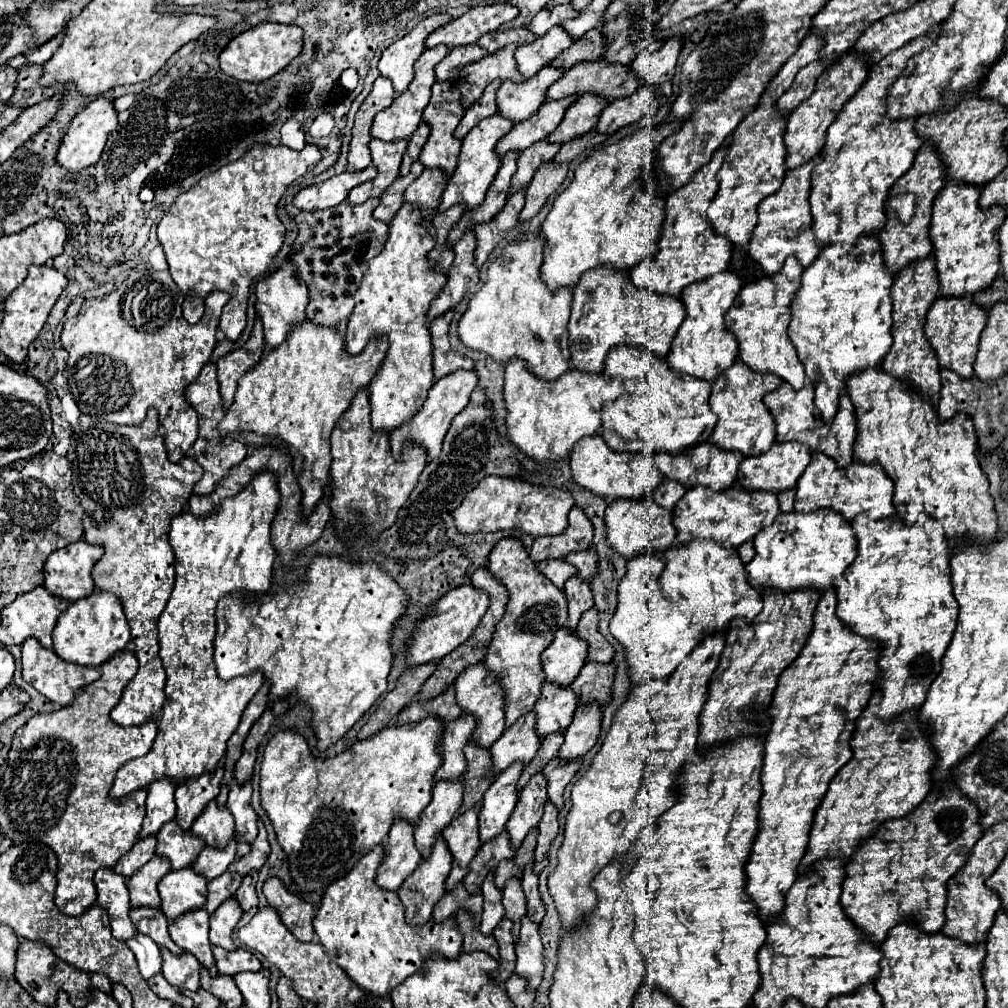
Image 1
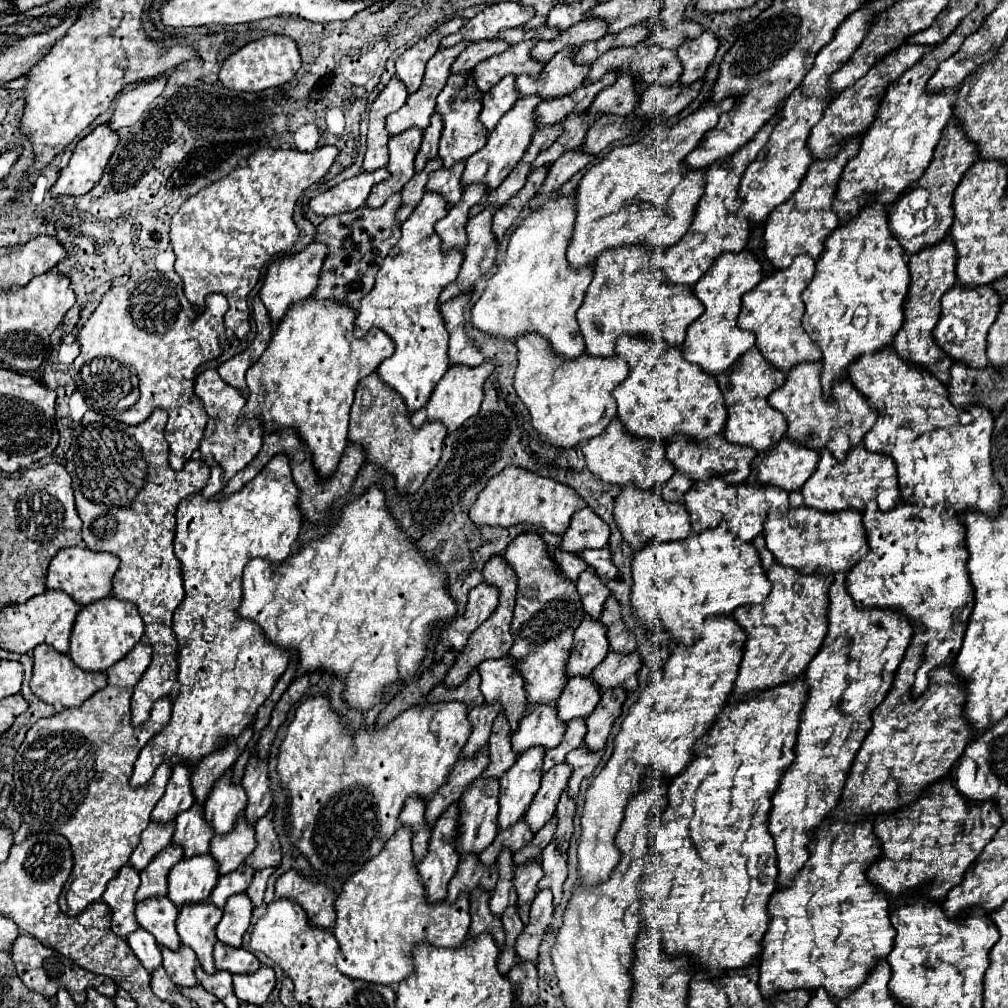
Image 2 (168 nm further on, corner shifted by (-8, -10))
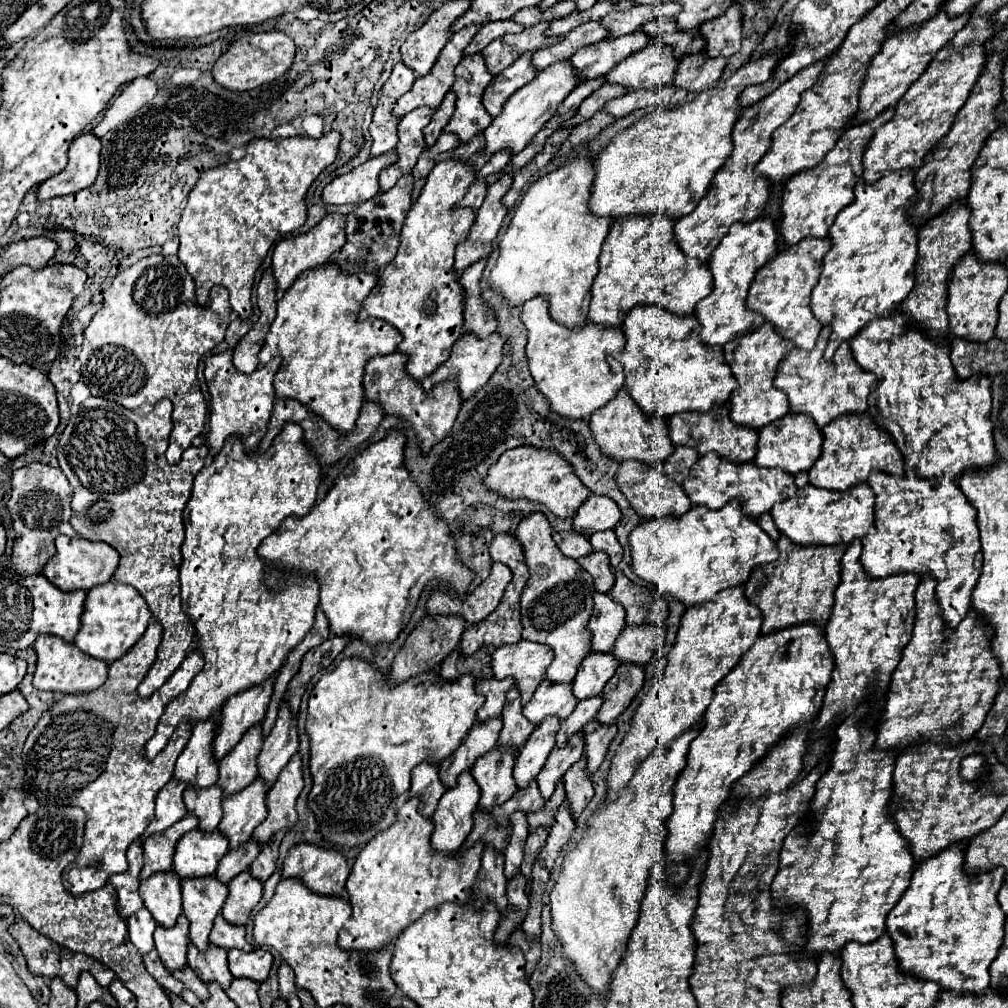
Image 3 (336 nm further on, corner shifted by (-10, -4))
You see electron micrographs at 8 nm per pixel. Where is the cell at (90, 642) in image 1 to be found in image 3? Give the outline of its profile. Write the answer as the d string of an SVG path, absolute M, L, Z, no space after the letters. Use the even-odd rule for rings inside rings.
M112 579L104 585L96 585L88 591L86 607L82 613L82 627L80 627L74 643L86 655L112 663L114 659L122 657L142 637L142 633L146 631L146 627L150 623L150 617L152 617L152 613L150 613L146 601L142 599L142 595L134 587L116 583L116 579Z

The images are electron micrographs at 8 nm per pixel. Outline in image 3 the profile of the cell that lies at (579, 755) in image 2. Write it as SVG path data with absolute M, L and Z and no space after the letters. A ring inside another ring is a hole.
M590 721L588 727L594 727L590 733L584 735L586 739L586 759L588 759L588 773L592 775L600 763L604 761L604 755L608 751L608 745L612 743L612 739L616 737L618 729L616 725L602 725L600 721Z

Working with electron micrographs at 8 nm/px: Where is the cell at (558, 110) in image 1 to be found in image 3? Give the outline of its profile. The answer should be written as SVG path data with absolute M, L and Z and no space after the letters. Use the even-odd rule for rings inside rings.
M634 31L634 33L624 35L624 37L616 37L616 39L608 37L602 43L594 43L594 45L580 49L576 55L570 57L570 61L576 67L580 81L606 77L608 71L618 61L644 49L650 41L652 41L652 37L648 37L642 31Z

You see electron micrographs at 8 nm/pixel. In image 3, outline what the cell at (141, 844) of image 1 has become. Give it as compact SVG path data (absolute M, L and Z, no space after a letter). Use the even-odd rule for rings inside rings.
M178 779L168 781L160 789L160 793L156 797L156 817L140 839L146 839L148 835L152 835L156 831L166 831L170 825L174 825L178 819L182 819L186 815L186 807L182 801L184 789L186 789L186 783L182 783Z

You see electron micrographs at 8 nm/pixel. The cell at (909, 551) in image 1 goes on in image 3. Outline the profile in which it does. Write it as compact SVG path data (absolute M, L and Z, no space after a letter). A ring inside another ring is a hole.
M870 471L870 487L876 493L876 533L862 539L862 565L874 579L912 571L936 577L936 597L948 627L956 627L970 609L970 595L982 569L980 531L976 507L962 495L952 479L934 483L922 477L896 477L884 471Z

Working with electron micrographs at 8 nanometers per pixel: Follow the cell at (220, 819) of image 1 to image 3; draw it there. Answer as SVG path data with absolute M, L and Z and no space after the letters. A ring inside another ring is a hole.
M250 727L244 733L244 739L240 739L240 743L236 743L236 747L230 751L230 755L220 761L220 779L216 785L222 787L224 795L232 795L256 779L256 757L262 749L262 741L262 727Z

